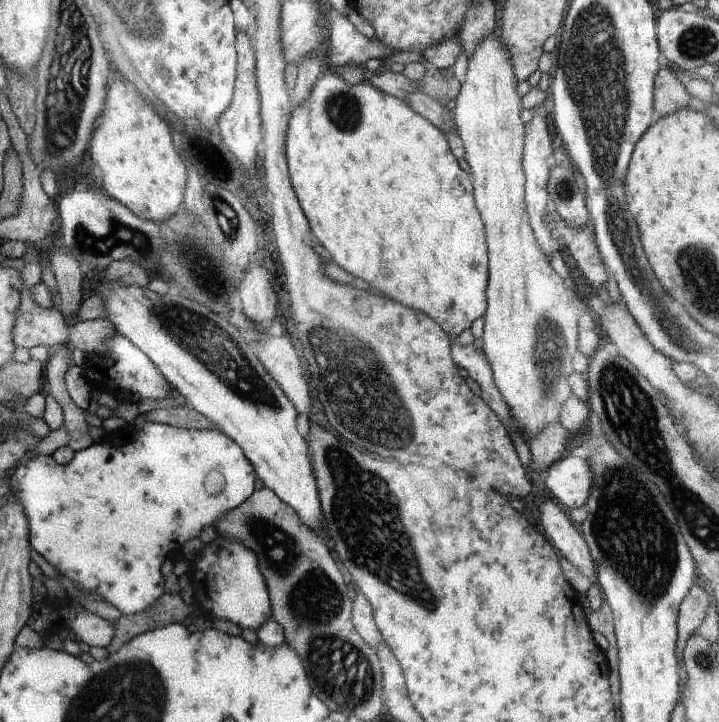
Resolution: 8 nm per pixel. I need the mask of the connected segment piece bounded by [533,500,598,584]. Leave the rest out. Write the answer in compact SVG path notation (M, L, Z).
M550 500L540 502L538 506L533 507L539 512L540 522L552 546L558 550L558 556L568 559L574 569L578 569L592 584L598 584L590 550L582 538L582 533L572 524L569 516Z

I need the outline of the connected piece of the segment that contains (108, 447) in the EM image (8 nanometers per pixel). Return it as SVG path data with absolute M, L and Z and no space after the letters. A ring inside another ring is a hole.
M146 421L144 426L141 429L135 428L132 430L133 439L126 440L121 444L115 444L108 438L105 438L98 444L94 444L89 446L88 448L82 449L81 451L75 452L74 458L67 463L66 465L59 465L50 455L36 455L32 456L32 458L28 458L28 460L23 461L22 464L17 464L14 469L14 474L9 478L9 485L11 486L11 494L18 498L18 502L22 504L22 510L24 510L24 516L26 516L26 524L28 525L28 530L30 530L29 539L31 548L36 550L38 554L40 554L43 558L48 558L48 564L50 566L54 566L60 574L64 574L64 576L68 576L72 582L80 589L83 589L85 593L94 596L94 594L90 594L90 590L94 590L94 592L98 592L106 602L110 602L112 606L116 606L118 610L120 610L122 615L132 615L138 612L142 612L142 610L146 610L148 606L154 605L158 598L160 598L164 593L164 576L162 576L162 572L160 572L160 566L166 562L166 558L168 558L168 554L170 552L174 552L174 550L180 550L180 546L186 542L186 540L190 540L190 538L194 538L194 536L198 536L198 532L204 528L204 526L213 526L222 518L222 516L226 516L230 510L236 510L240 504L242 504L245 500L250 498L250 495L255 491L254 482L256 482L257 476L256 472L254 472L254 468L250 466L250 462L246 460L246 457L243 455L243 452L238 448L238 444L234 442L231 438L228 438L226 434L224 434L218 427L214 427L212 430L198 430L198 429L181 429L178 427L160 424L158 422L148 422Z

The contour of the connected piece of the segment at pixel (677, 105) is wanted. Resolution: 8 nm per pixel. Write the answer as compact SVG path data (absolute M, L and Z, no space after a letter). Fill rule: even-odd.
M669 67L658 69L653 94L654 110L659 115L657 118L688 107L691 95Z

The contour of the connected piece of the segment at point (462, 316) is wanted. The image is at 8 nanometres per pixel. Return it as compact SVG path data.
M327 68L322 76L314 82L308 102L291 109L288 130L286 130L286 162L292 188L298 196L298 202L310 222L312 234L318 242L332 254L332 260L344 268L346 272L366 280L392 302L417 310L432 318L449 337L458 336L472 326L472 322L482 318L486 312L486 286L488 286L488 253L486 246L486 231L480 212L476 208L473 195L471 176L459 165L457 158L452 154L446 136L439 127L422 118L418 112L412 110L402 99L388 96L380 90L374 90L367 80L351 86L346 83L337 70Z

